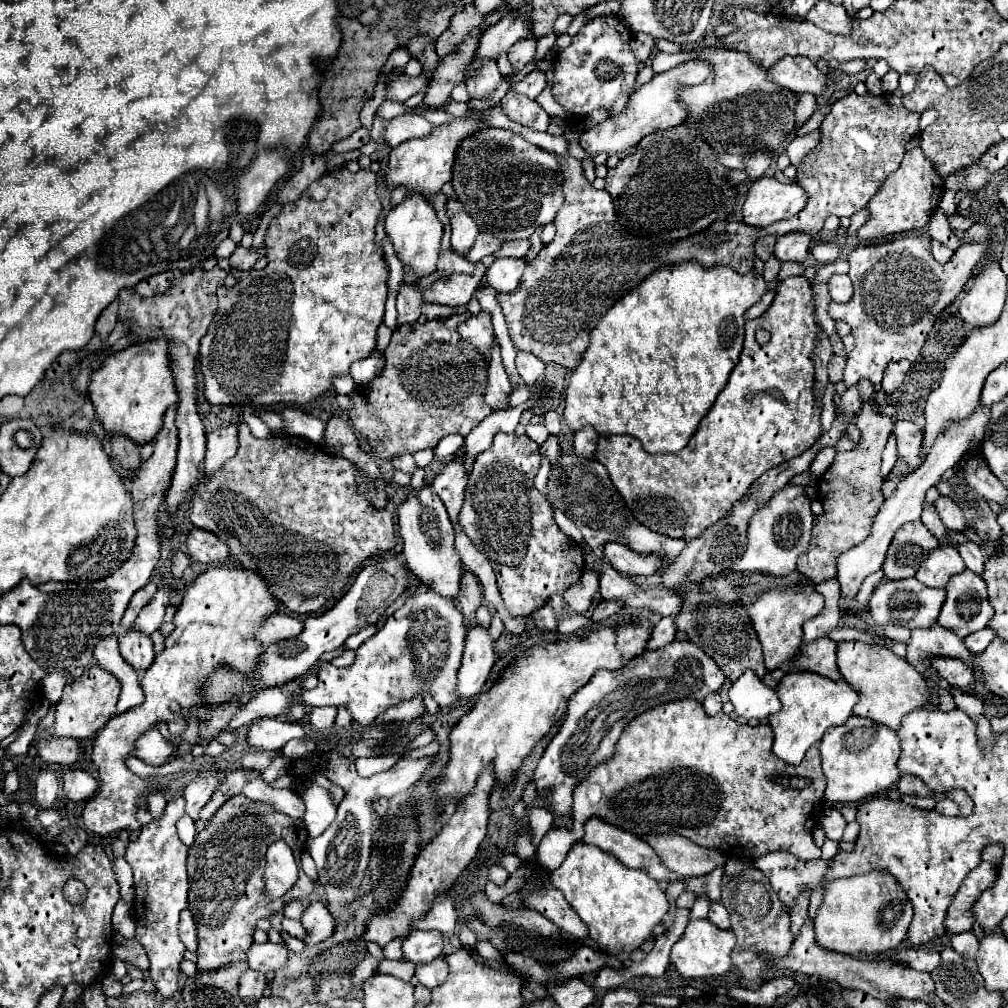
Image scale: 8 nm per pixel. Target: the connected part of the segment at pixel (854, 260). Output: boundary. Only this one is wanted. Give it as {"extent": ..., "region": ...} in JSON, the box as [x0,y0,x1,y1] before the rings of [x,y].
{"extent":[828,235,994,390],"region":[[[924,235],[852,249],[848,255],[848,275],[854,283],[854,297],[852,301],[848,301],[848,305],[830,303],[828,309],[832,319],[842,319],[852,327],[855,339],[855,348],[844,369],[844,383],[850,387],[859,379],[869,379],[875,390],[879,390],[888,363],[902,359],[914,363],[932,331],[936,315],[952,301],[956,301],[966,283],[972,279],[978,263],[994,247],[994,241],[962,245],[956,249],[948,263],[934,261],[934,257],[930,255],[930,239]]]}

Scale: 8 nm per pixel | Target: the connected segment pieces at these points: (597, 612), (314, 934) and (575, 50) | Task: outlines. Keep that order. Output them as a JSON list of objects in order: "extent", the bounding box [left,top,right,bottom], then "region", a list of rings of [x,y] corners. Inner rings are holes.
[{"extent":[592,601,622,621],"region":[[[600,601],[600,603],[596,605],[596,609],[592,611],[592,621],[602,621],[602,619],[618,613],[620,607],[622,607],[622,605],[616,605],[614,601]],[[610,607],[614,607],[614,609],[610,609]]]},{"extent":[300,901,334,945],"region":[[[312,901],[306,907],[306,911],[302,913],[300,921],[302,921],[302,925],[308,933],[306,945],[316,945],[316,943],[324,941],[326,937],[330,937],[332,931],[334,931],[334,919],[328,913],[326,905],[320,903],[320,901]]]},{"extent":[552,15,640,119],"region":[[[600,15],[572,37],[568,49],[558,53],[552,97],[570,117],[586,119],[596,109],[612,109],[616,99],[632,89],[638,69],[640,61],[630,49],[630,29],[616,15]]]}]

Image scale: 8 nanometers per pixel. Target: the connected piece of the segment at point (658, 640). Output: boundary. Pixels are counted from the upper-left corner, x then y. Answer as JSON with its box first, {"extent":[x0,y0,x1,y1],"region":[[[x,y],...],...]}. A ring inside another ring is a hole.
{"extent":[646,617,676,651],"region":[[[662,617],[662,619],[652,627],[652,637],[650,637],[648,643],[646,643],[646,651],[654,651],[654,649],[664,647],[666,643],[672,643],[672,641],[674,641],[674,633],[676,633],[674,617]]]}

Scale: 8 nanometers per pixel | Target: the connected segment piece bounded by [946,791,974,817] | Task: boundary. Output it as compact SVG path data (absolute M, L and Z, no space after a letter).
M948 791L946 793L952 801L956 801L958 805L960 805L960 815L962 817L968 817L968 815L972 815L972 809L974 809L974 803L972 803L972 799L964 793L964 791Z

